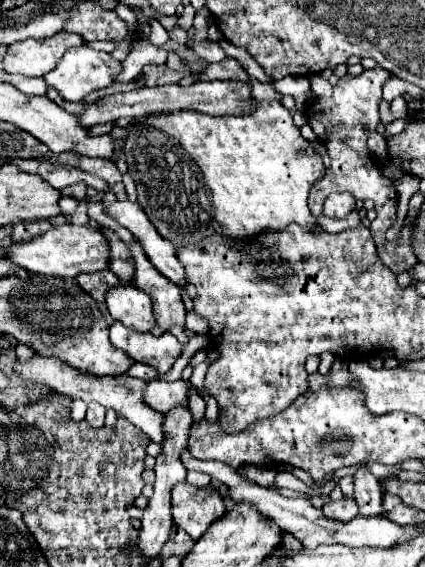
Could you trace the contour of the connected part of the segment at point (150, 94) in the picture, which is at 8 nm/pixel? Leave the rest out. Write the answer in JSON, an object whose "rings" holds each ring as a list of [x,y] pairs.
{"rings":[[[197,81],[189,87],[181,85],[163,85],[163,87],[151,87],[151,89],[135,89],[133,95],[129,93],[129,99],[123,93],[103,97],[101,101],[95,101],[93,105],[85,105],[85,111],[81,113],[81,125],[93,127],[97,123],[109,123],[117,121],[121,117],[145,117],[159,111],[199,111],[207,115],[245,115],[253,113],[253,95],[251,85],[243,81]]]}

